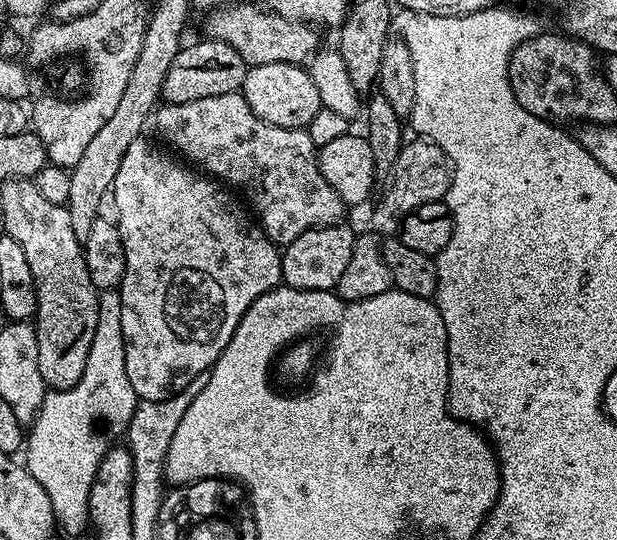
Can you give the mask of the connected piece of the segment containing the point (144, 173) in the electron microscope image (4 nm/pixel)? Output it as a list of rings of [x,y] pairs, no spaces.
[[[139,137],[136,141],[132,141],[132,145],[128,145],[128,153],[124,153],[124,161],[120,161],[120,170],[116,172],[116,181],[112,188],[116,193],[116,206],[120,208],[120,221],[117,225],[120,237],[124,241],[126,262],[126,272],[120,288],[122,293],[120,321],[124,321],[124,349],[126,350],[124,361],[128,365],[128,381],[132,381],[132,389],[139,400],[148,401],[160,401],[172,397],[177,391],[184,390],[197,375],[209,372],[220,357],[220,353],[224,353],[224,345],[232,341],[232,333],[236,333],[236,325],[240,325],[240,317],[248,313],[252,301],[256,301],[256,297],[268,293],[273,287],[282,283],[282,251],[279,244],[273,243],[261,226],[250,227],[251,216],[247,208],[245,206],[242,208],[226,192],[229,190],[221,182],[191,169],[185,162],[179,161],[173,154],[170,155],[165,155],[160,148],[153,147],[146,137]]]

